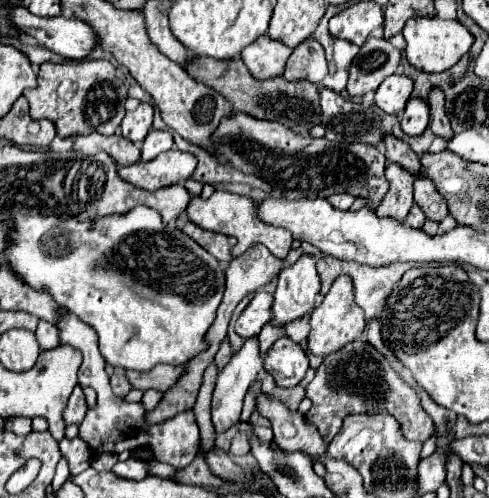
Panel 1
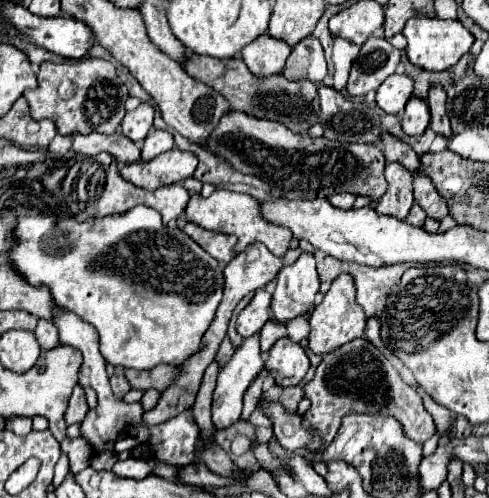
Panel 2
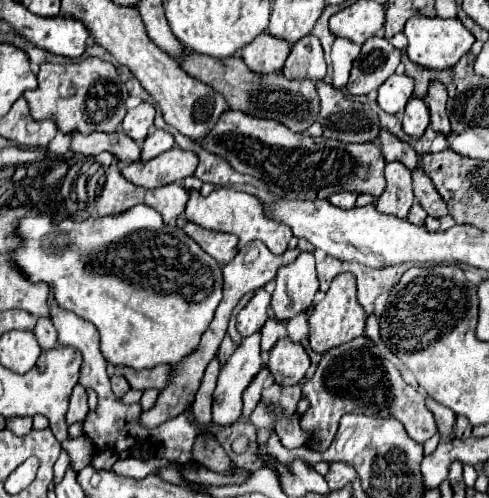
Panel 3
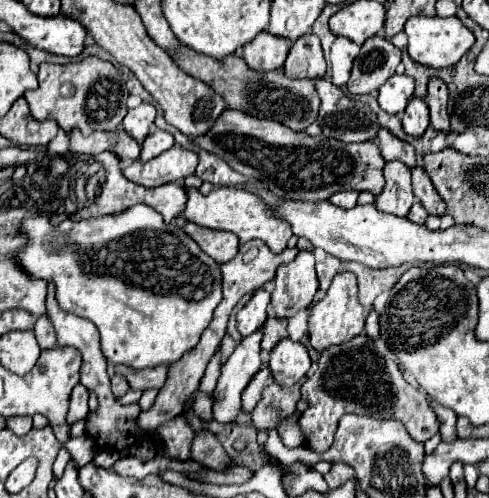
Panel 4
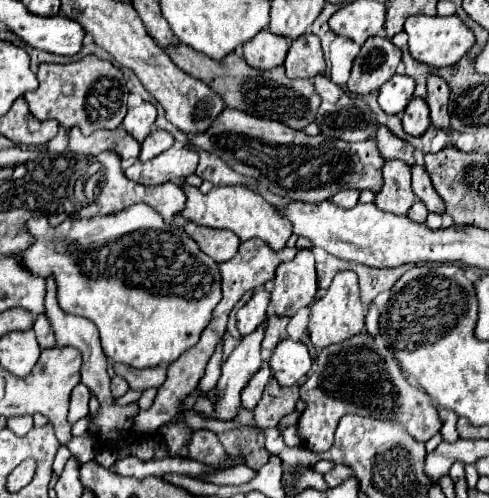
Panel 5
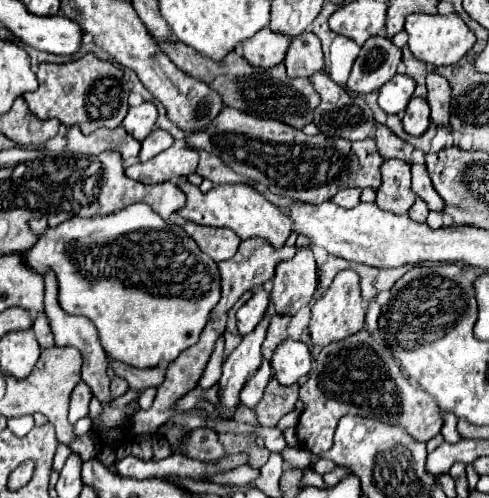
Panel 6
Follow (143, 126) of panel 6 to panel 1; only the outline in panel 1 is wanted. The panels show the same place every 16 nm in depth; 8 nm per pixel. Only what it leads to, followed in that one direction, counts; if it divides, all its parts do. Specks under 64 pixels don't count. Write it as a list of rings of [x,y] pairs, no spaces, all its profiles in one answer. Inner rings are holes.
[[[140,104],[134,112],[128,112],[120,126],[122,136],[132,140],[134,144],[140,144],[152,126],[152,114],[154,108],[150,104]]]

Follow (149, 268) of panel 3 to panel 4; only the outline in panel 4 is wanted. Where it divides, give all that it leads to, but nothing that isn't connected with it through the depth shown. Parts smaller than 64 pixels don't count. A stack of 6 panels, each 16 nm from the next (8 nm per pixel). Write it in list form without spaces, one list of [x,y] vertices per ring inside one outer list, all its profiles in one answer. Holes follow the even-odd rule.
[[[136,204],[120,214],[110,214],[110,216],[98,216],[98,218],[88,218],[88,220],[64,220],[60,222],[58,226],[52,226],[50,220],[46,216],[38,216],[38,218],[26,218],[22,222],[22,230],[26,232],[26,236],[30,238],[26,242],[24,248],[20,248],[16,254],[14,254],[14,260],[16,264],[34,280],[44,280],[44,282],[54,282],[54,290],[56,290],[56,300],[60,304],[62,310],[66,312],[72,312],[80,318],[86,318],[90,320],[98,332],[100,332],[100,342],[102,342],[102,352],[106,356],[108,362],[112,364],[124,364],[124,366],[130,366],[130,368],[136,368],[136,370],[142,370],[142,368],[154,368],[158,364],[174,364],[178,362],[186,352],[190,352],[192,348],[196,348],[196,344],[200,342],[200,336],[202,332],[208,328],[210,320],[212,320],[212,314],[216,310],[216,306],[220,304],[222,300],[222,272],[220,272],[220,264],[206,256],[206,252],[202,252],[202,248],[190,240],[190,236],[178,228],[178,226],[172,226],[172,224],[164,224],[162,216],[146,206],[146,204]]]

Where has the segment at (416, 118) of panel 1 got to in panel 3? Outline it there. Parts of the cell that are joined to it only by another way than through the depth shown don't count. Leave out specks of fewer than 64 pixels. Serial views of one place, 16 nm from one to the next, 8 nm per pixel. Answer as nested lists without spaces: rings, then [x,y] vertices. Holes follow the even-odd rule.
[[[410,98],[402,116],[402,130],[408,136],[422,136],[428,124],[430,124],[430,114],[426,102],[422,98]]]

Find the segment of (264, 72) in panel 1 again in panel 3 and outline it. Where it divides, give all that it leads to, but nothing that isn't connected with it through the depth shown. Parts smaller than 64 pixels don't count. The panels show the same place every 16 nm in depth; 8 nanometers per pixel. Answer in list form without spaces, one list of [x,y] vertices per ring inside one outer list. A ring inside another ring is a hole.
[[[264,32],[254,42],[242,48],[242,60],[256,74],[280,72],[290,50],[290,44],[284,44],[284,40],[278,40]]]

